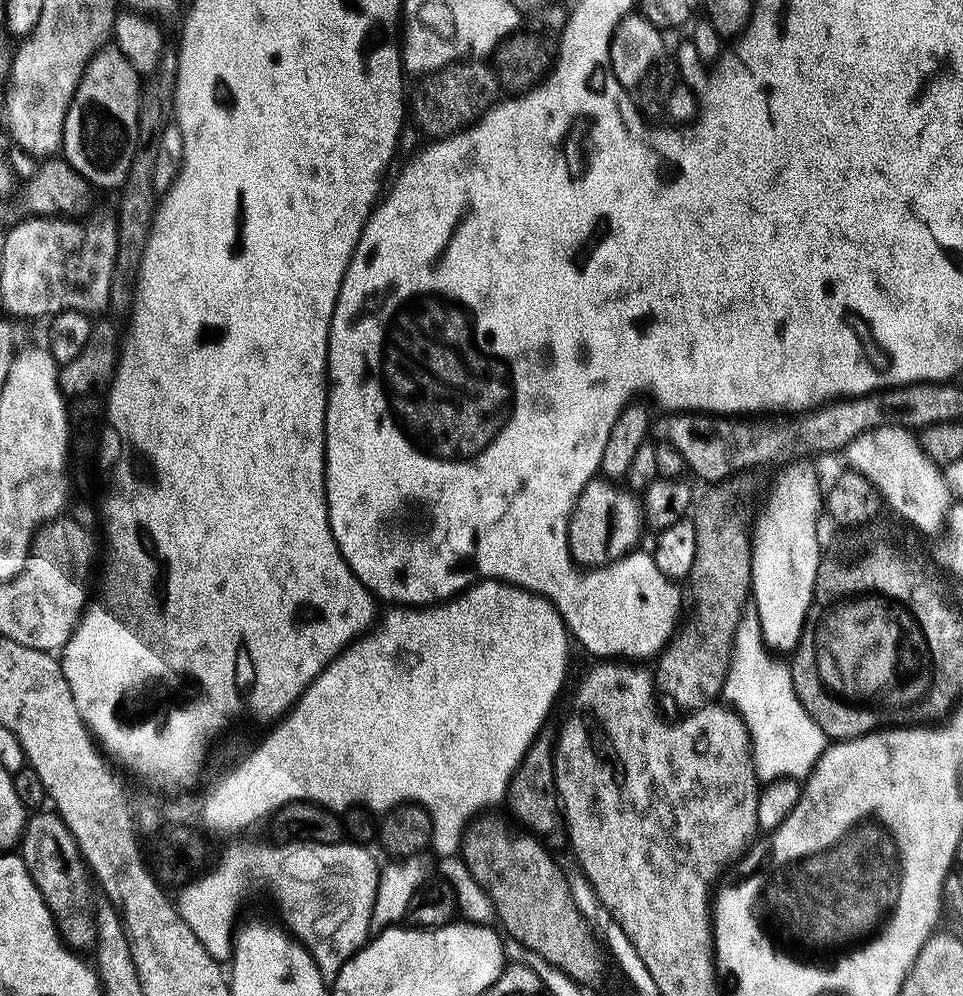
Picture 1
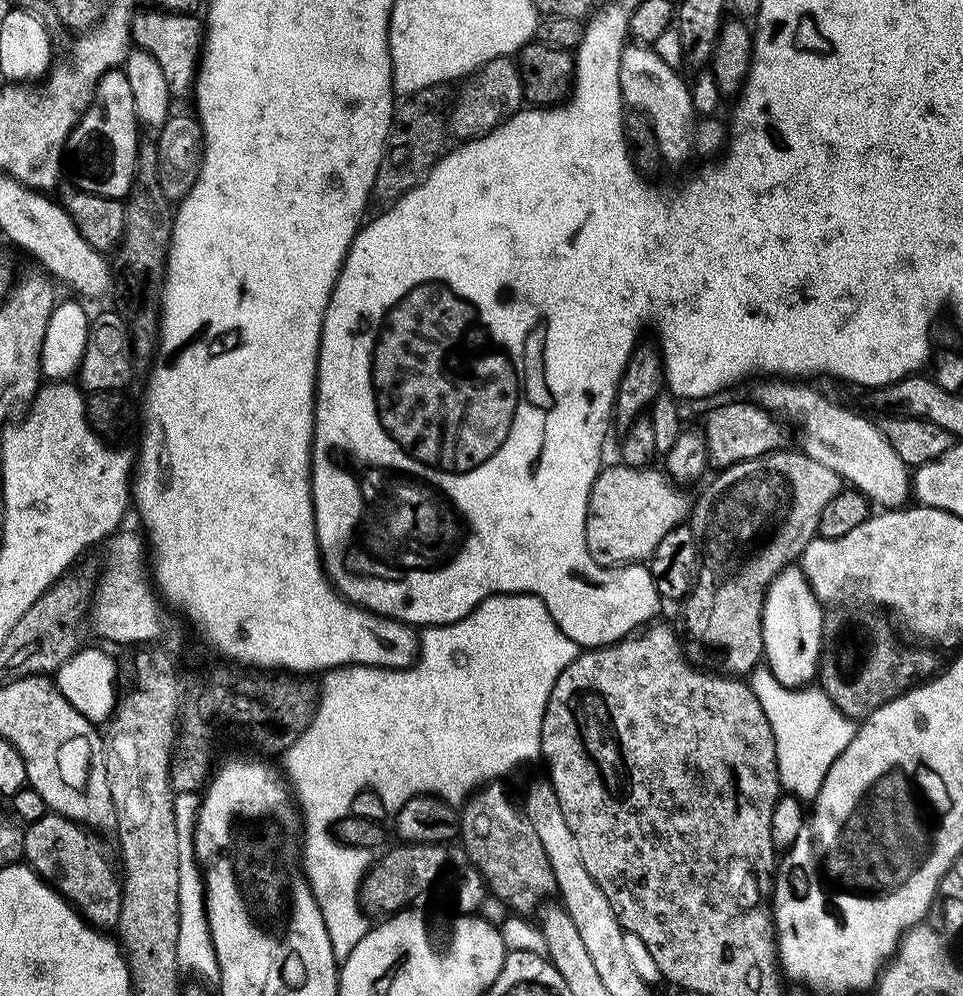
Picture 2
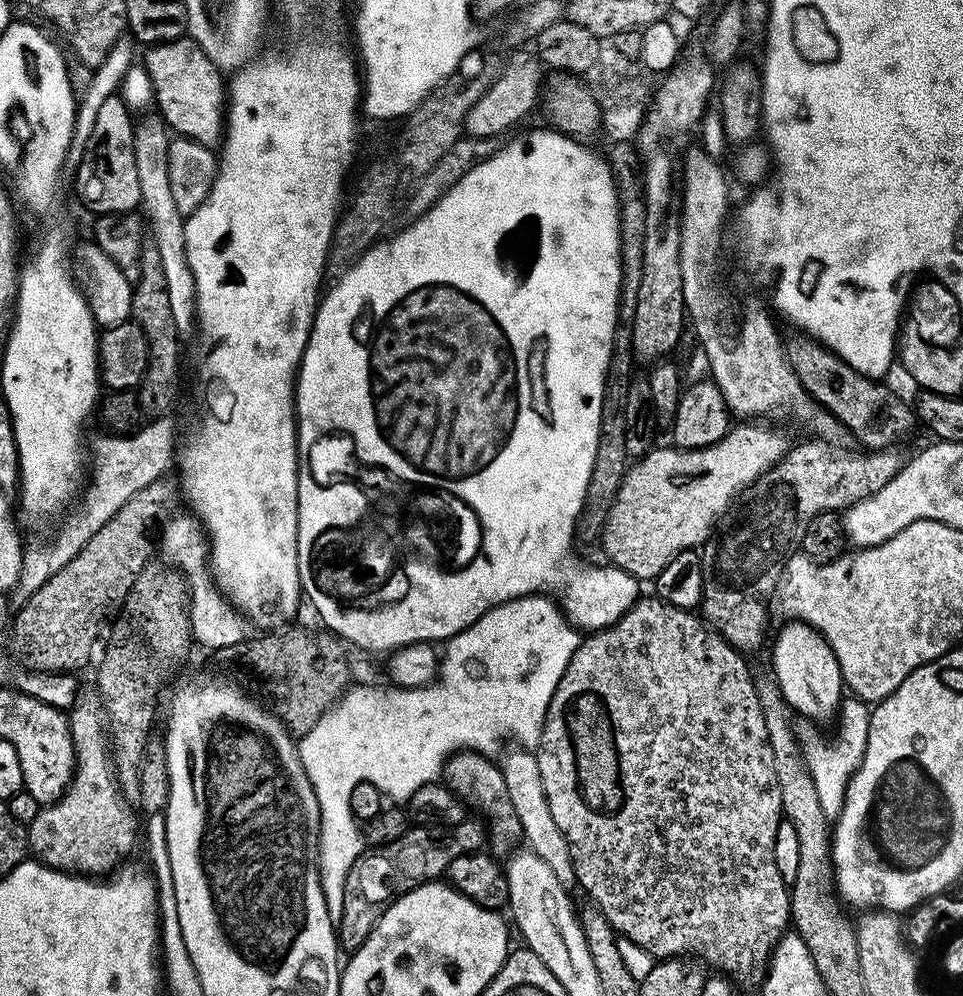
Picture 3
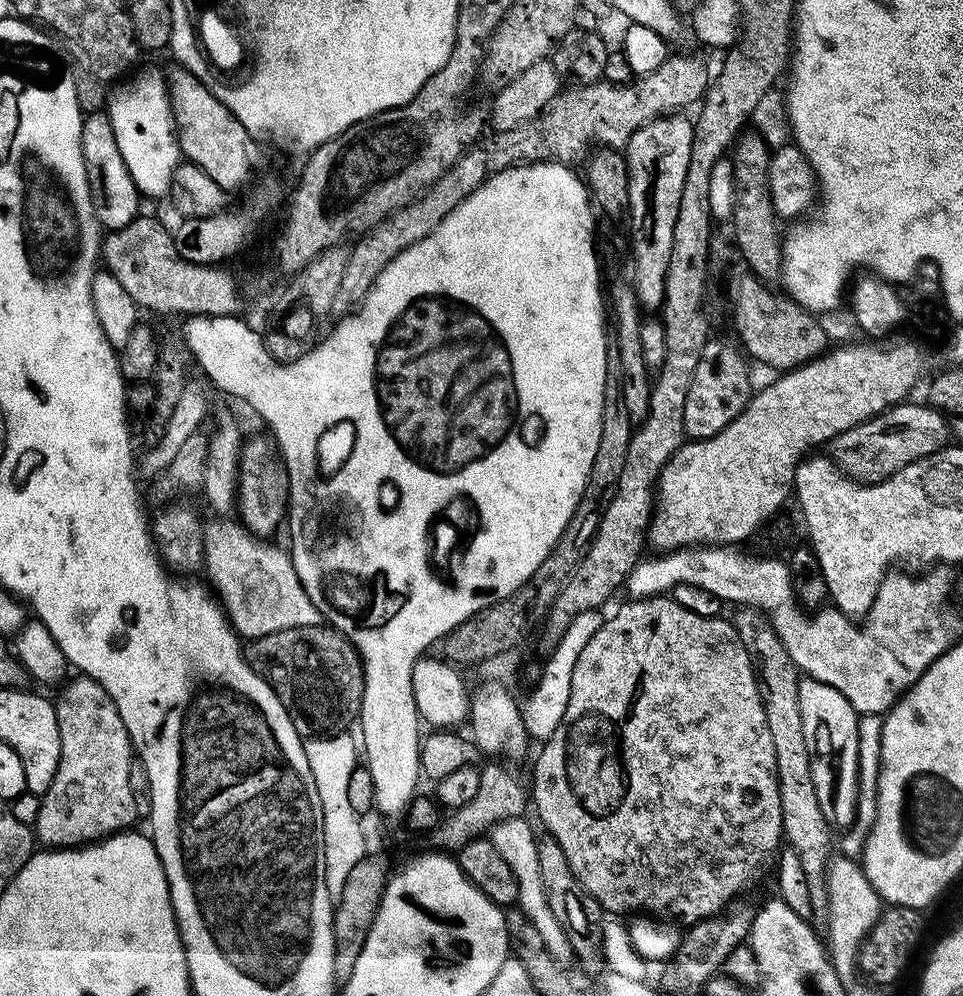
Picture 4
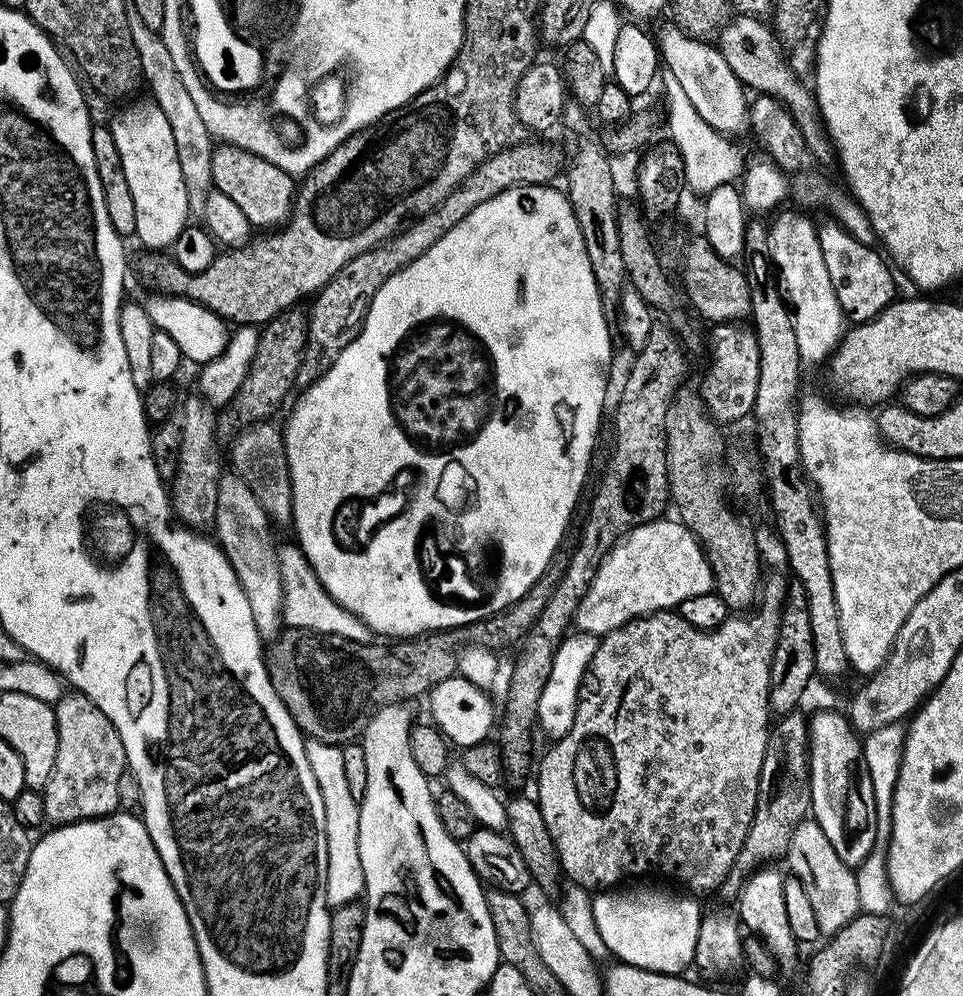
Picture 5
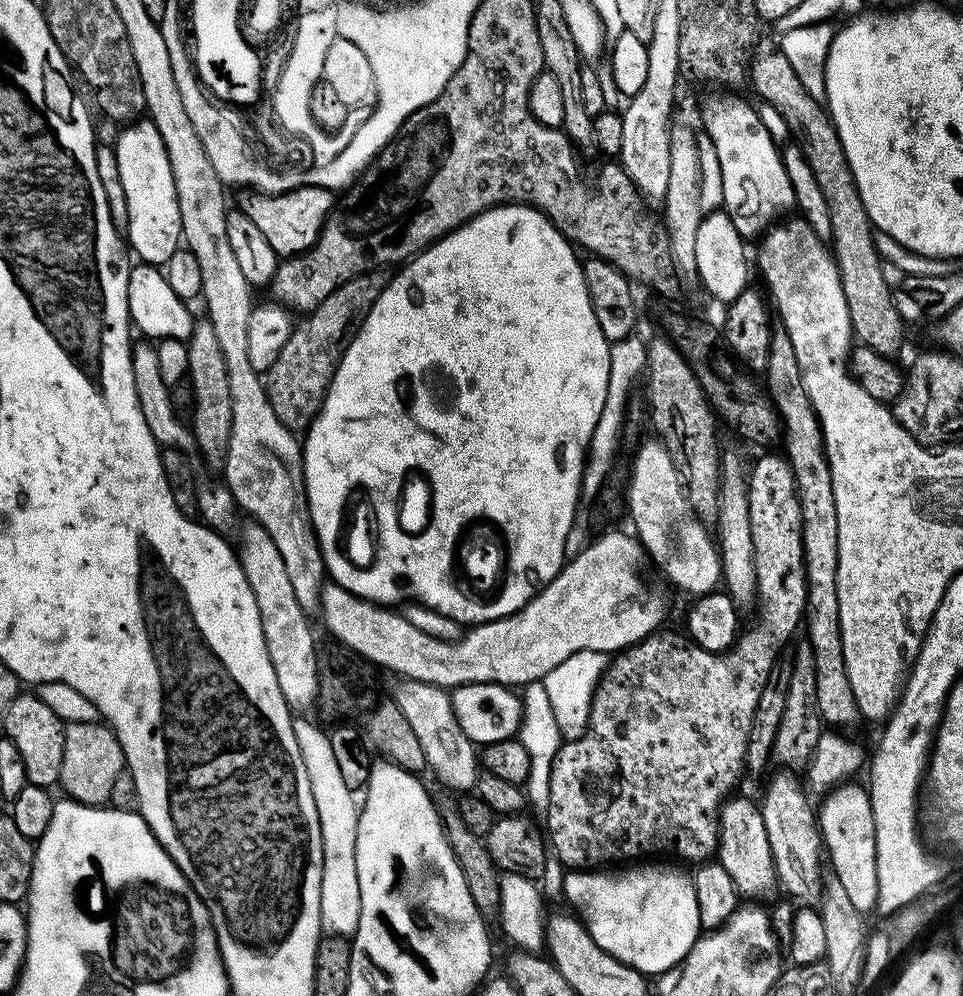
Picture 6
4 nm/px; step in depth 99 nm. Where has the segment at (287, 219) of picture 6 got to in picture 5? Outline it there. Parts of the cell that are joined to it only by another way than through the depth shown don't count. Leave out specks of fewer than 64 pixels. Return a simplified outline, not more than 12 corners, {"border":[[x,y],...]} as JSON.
{"border":[[224,142],[212,186],[272,230],[292,214],[297,181]]}

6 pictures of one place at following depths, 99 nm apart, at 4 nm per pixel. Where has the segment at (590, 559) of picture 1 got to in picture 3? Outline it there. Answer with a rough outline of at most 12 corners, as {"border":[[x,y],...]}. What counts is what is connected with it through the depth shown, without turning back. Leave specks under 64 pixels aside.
{"border":[[764,422],[629,467],[598,537],[655,581],[788,455]]}

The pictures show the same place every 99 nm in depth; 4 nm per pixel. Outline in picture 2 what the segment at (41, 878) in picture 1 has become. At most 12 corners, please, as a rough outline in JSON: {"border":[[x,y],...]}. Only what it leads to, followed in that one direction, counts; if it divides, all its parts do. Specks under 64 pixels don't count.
{"border":[[46,814],[23,859],[93,928],[119,922],[122,880],[89,829]]}

